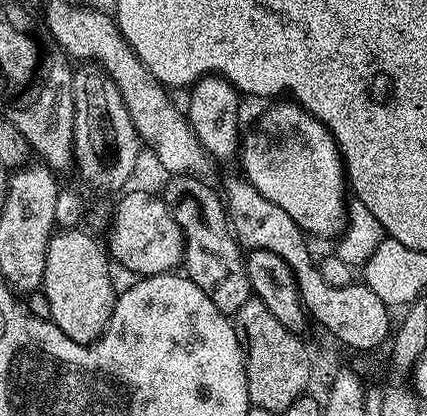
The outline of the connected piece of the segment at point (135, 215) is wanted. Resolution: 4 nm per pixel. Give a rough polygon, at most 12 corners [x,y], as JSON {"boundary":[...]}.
{"boundary":[[121,194],[106,250],[133,276],[181,266],[184,234],[163,198]]}

